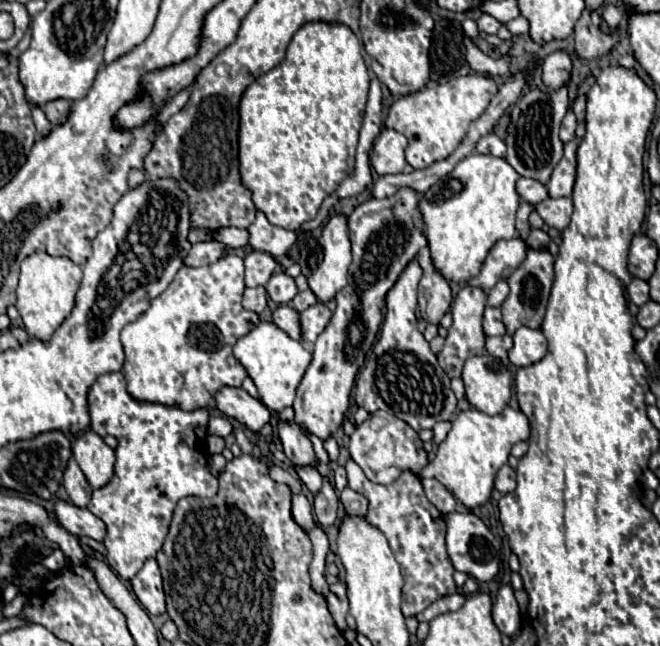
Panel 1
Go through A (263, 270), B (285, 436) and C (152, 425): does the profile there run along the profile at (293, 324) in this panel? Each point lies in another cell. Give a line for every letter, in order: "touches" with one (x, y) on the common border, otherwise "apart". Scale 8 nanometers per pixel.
A: apart
B: apart
C: apart

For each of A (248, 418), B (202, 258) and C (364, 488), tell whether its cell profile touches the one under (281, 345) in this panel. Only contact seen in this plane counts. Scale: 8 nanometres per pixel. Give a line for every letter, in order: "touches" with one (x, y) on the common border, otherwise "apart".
A: touches (265, 405)
B: apart
C: apart

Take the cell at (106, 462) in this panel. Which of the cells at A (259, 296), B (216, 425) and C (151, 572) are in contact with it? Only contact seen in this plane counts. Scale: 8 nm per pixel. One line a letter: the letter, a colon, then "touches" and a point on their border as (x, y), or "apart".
A: apart
B: apart
C: apart

